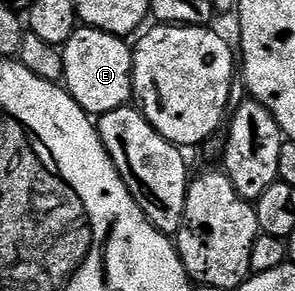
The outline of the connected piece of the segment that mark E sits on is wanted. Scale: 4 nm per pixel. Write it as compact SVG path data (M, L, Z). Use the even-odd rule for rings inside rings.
M92 26L77 28L70 36L70 40L64 43L62 53L64 55L64 82L72 99L90 116L99 116L106 112L114 112L114 108L122 108L133 101L132 92L132 52L133 47L127 46L125 39L118 34L95 30Z

